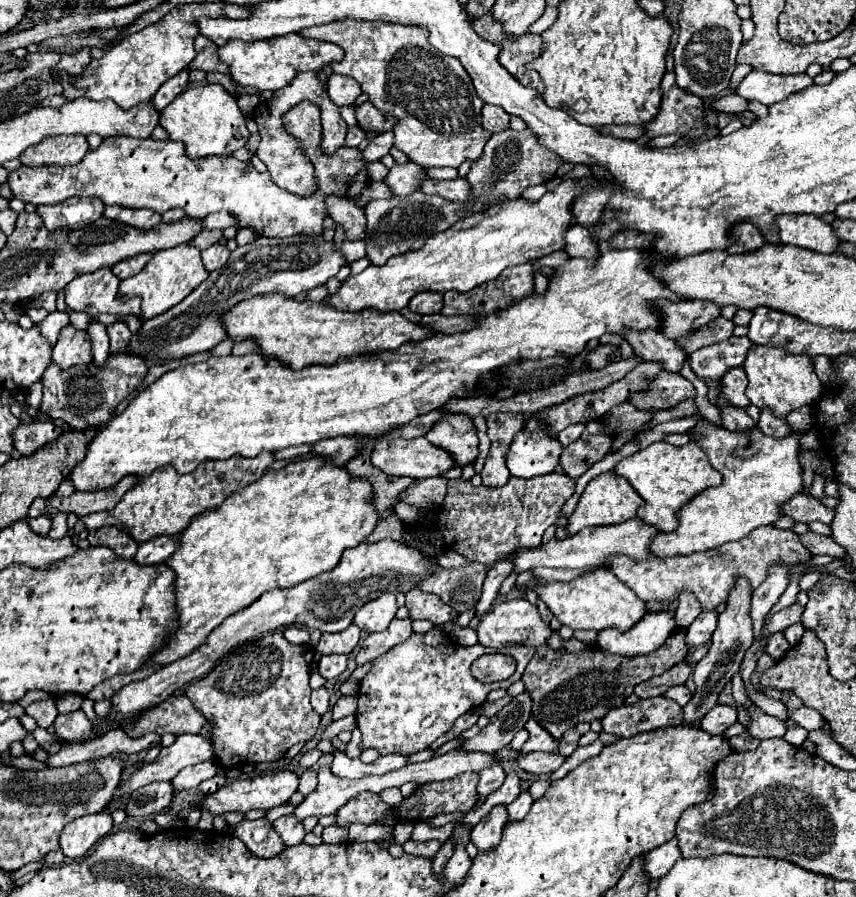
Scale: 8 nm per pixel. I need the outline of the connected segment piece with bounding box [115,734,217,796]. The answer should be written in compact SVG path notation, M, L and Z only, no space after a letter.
M181 734L169 748L161 750L155 762L143 764L141 768L137 768L123 782L123 786L117 788L115 796L131 794L133 790L143 788L157 780L171 780L181 768L205 762L205 760L215 760L215 758L217 758L215 746L211 738L199 736L199 734Z

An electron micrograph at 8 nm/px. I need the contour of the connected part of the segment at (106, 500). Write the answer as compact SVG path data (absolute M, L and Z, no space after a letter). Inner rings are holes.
M125 476L115 488L105 488L101 492L79 492L75 490L69 498L49 498L49 508L57 508L61 512L75 512L77 516L87 516L93 512L111 510L123 494L137 484L137 476Z

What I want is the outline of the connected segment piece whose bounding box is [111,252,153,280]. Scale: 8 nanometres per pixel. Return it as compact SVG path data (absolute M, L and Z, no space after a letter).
M147 252L147 254L137 254L133 258L127 258L127 260L121 260L119 264L115 264L111 270L115 276L119 276L121 280L137 274L143 270L143 266L153 258L153 252Z

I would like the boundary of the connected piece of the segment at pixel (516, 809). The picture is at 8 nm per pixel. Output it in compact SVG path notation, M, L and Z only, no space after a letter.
M529 790L521 792L521 794L519 794L519 798L517 798L513 804L509 804L509 806L507 806L509 820L511 820L511 822L513 822L513 820L521 820L521 818L531 810L531 804L533 804L533 798L531 798Z

